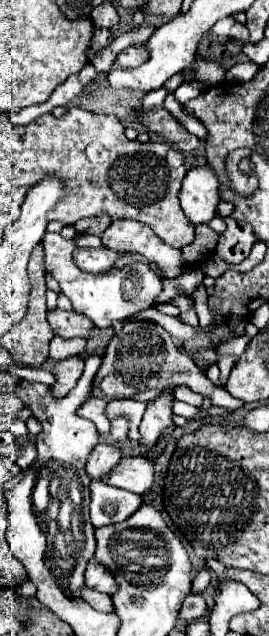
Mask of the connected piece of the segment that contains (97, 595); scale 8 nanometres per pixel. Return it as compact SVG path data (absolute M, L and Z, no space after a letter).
M87 586L81 588L81 598L85 602L89 602L95 610L101 610L101 612L113 612L113 602L111 602L111 596L105 596L97 590L91 590Z

